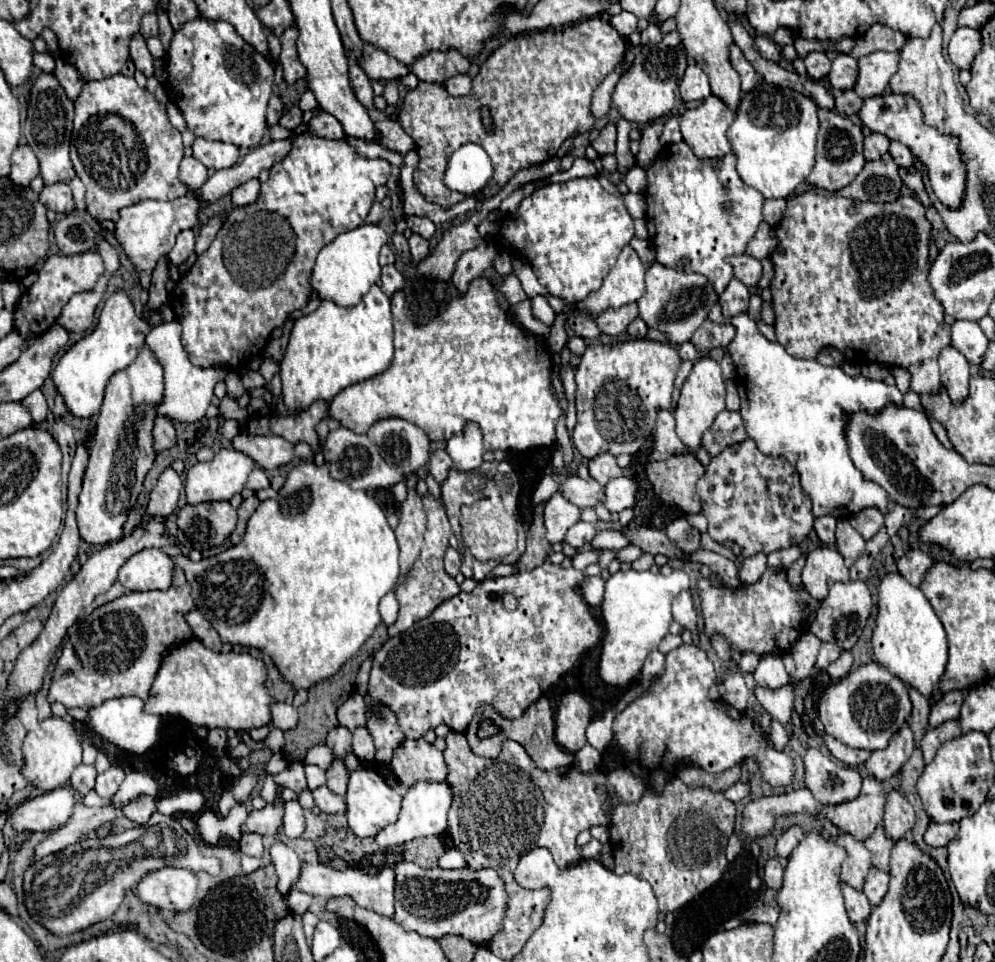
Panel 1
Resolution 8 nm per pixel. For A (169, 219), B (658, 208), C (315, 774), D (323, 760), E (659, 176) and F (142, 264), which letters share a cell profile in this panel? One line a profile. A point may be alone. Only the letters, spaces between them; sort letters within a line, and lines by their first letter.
A F
B E
C
D

